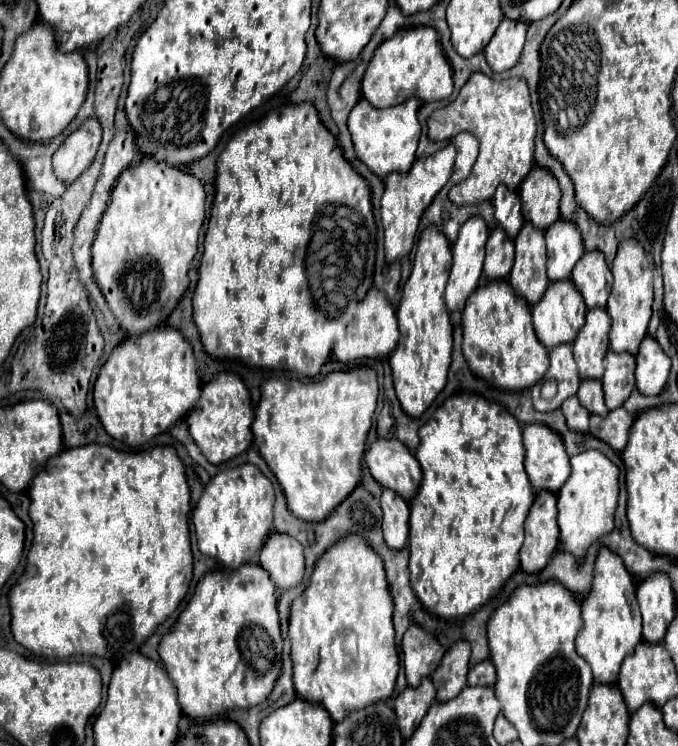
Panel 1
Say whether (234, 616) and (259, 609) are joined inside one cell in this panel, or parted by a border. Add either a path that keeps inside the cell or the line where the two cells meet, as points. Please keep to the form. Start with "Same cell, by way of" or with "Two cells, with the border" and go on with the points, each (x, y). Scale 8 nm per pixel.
Same cell, by way of (254, 604)

